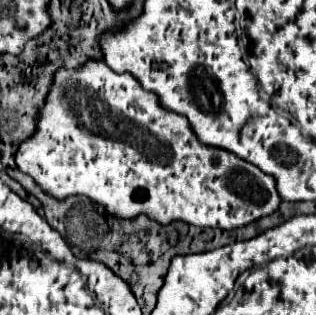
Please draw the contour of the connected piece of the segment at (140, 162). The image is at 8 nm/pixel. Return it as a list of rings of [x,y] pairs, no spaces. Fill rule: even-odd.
[[[88,58],[78,68],[56,70],[54,84],[38,112],[36,132],[18,146],[16,166],[28,174],[44,194],[56,200],[86,196],[104,206],[114,218],[134,220],[144,214],[164,226],[180,220],[200,228],[234,230],[272,214],[280,204],[272,176],[228,150],[200,142],[188,118],[164,108],[158,96],[144,90],[130,72],[116,74],[104,60],[94,58]]]

